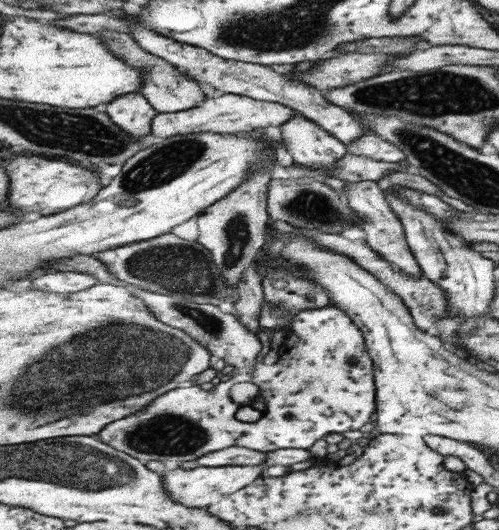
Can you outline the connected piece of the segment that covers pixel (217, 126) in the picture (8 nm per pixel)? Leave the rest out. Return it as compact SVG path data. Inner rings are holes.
M222 93L212 99L206 99L197 108L174 113L159 113L156 119L152 120L152 134L168 138L180 136L180 134L196 134L209 132L216 134L234 134L236 132L252 133L258 128L266 126L281 126L288 120L292 120L294 110L291 106L286 106L278 102L261 101L260 99L242 96L240 94Z

